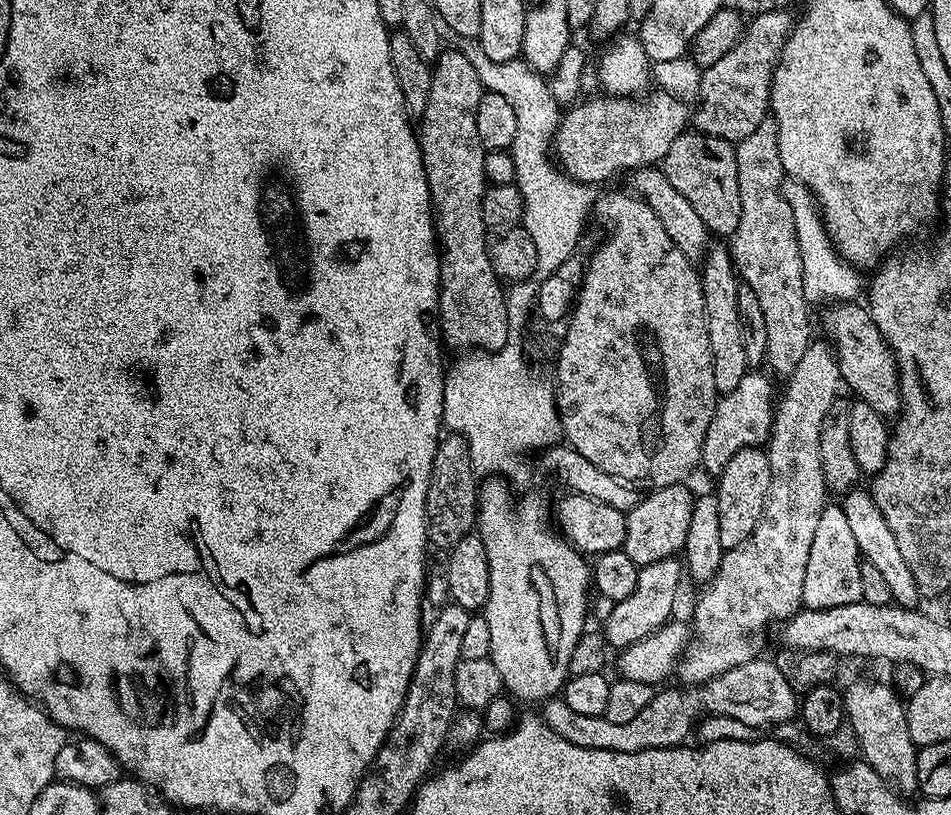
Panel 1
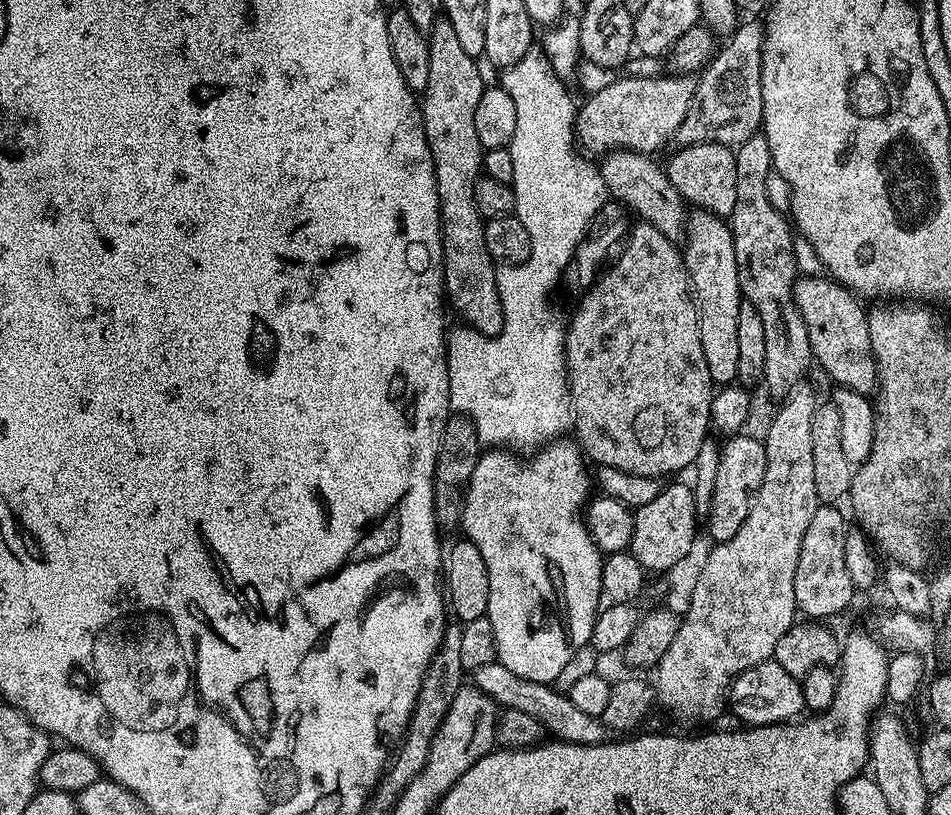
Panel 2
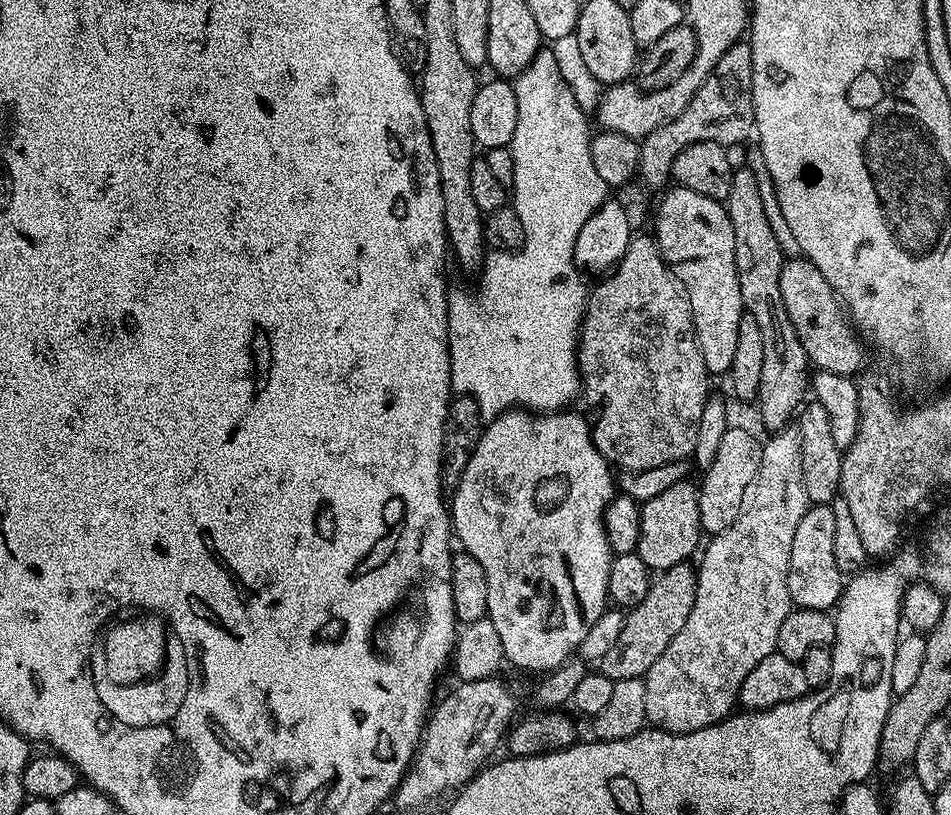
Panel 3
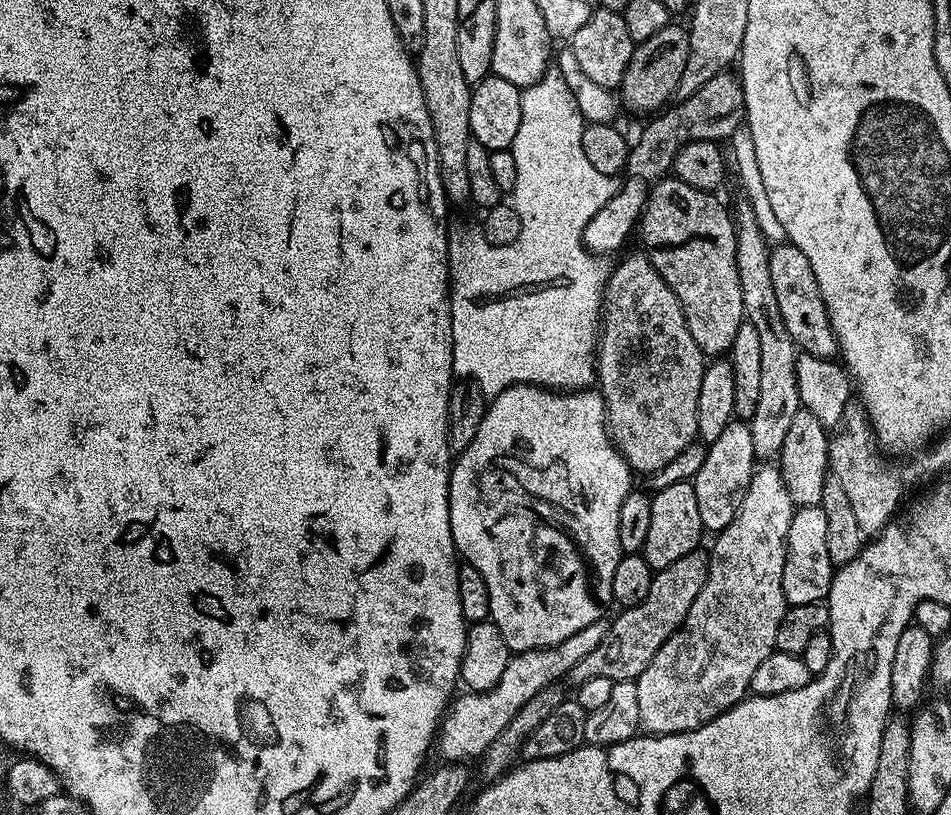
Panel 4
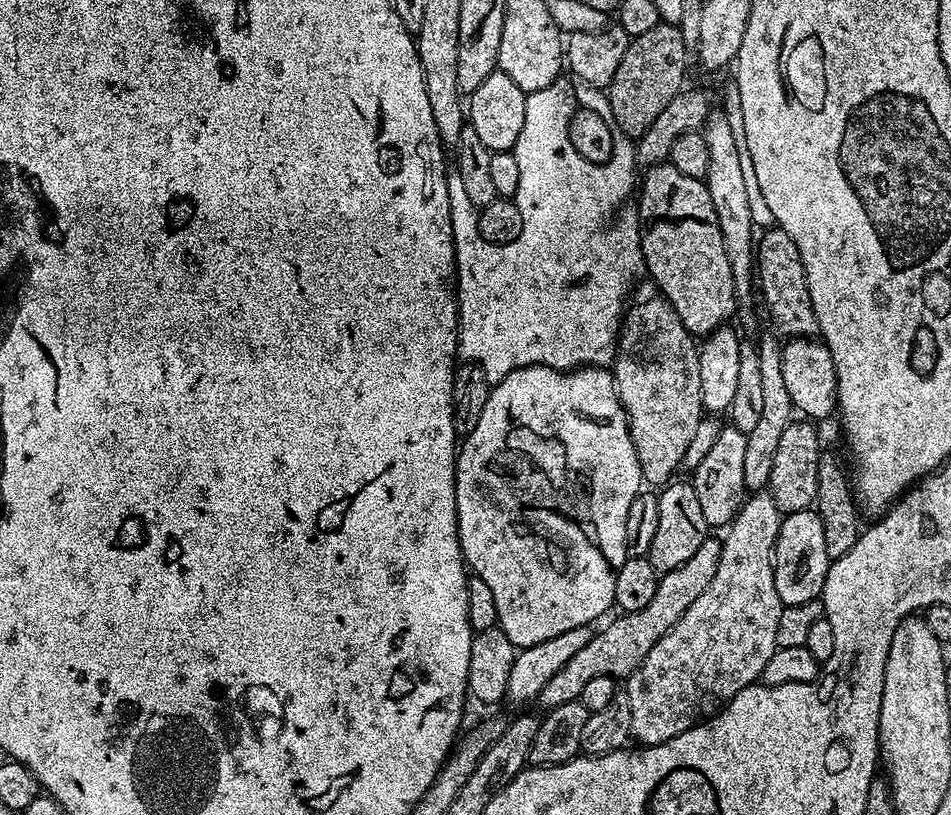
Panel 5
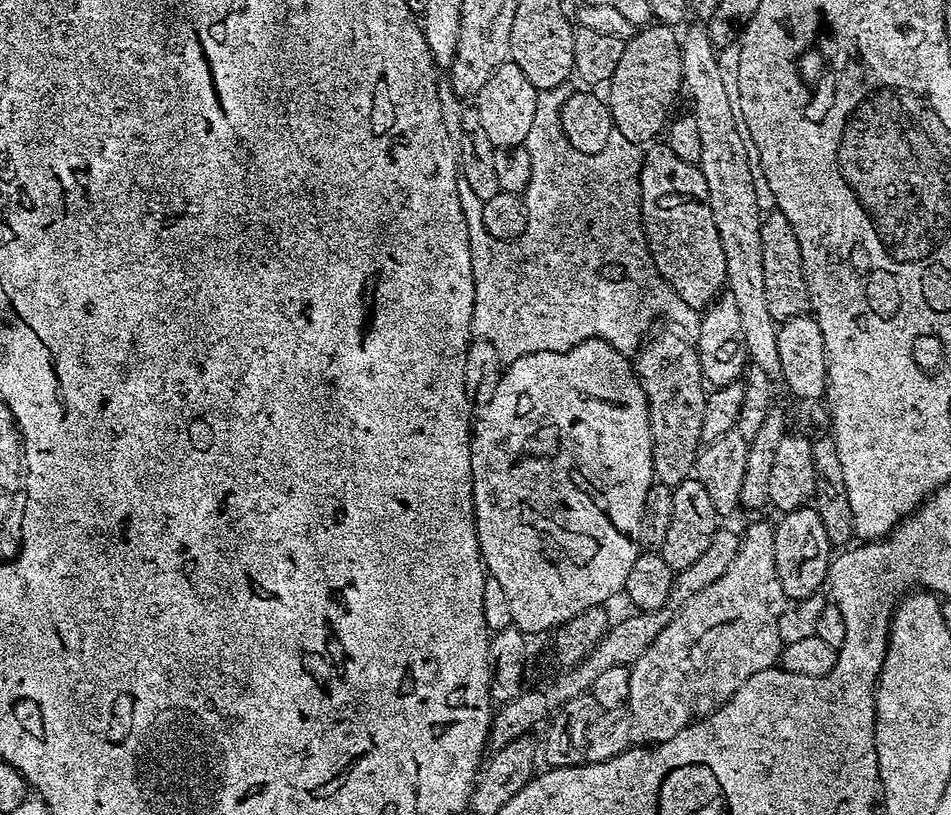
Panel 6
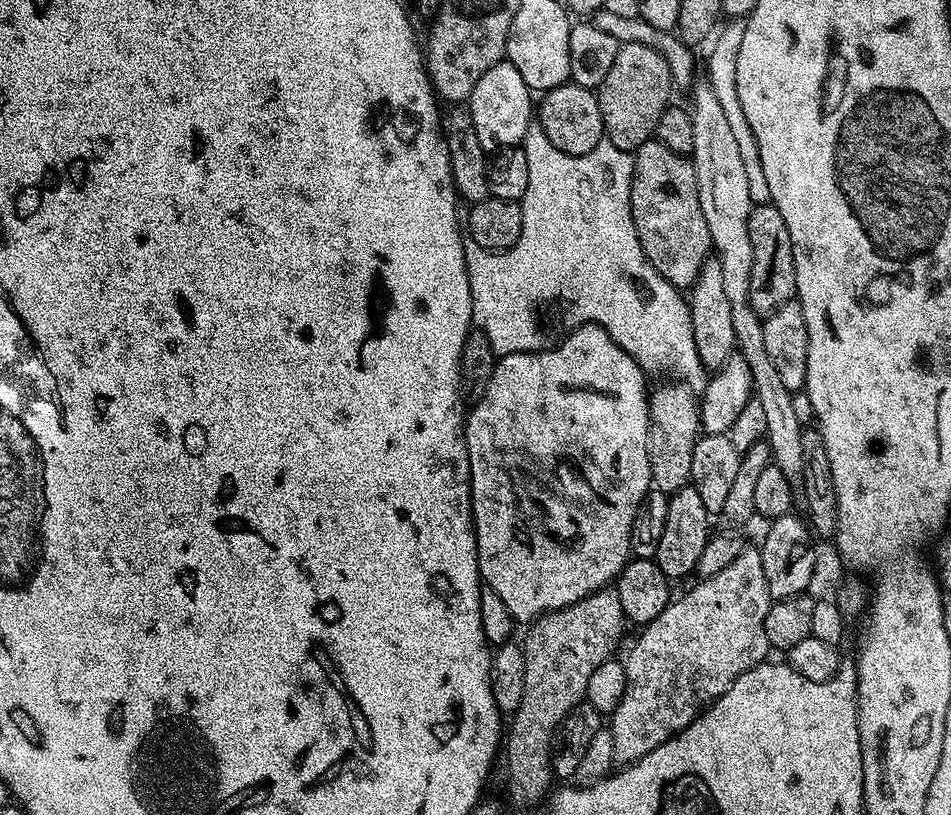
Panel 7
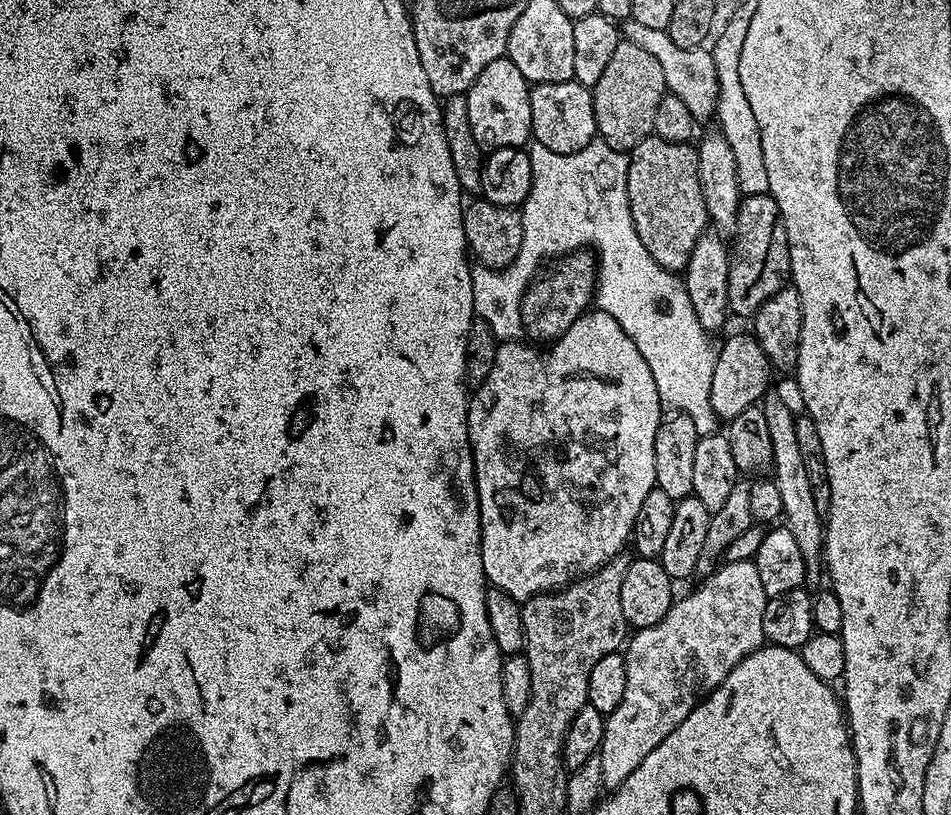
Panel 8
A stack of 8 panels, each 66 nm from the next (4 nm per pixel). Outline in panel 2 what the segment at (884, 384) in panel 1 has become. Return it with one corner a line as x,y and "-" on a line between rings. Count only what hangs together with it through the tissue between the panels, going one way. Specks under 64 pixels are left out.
824,274
815,276
801,275
794,285
794,302
798,306
798,314
802,314
802,322
806,322
806,338
810,338
810,350
813,361
833,380
833,385
849,388
858,394
871,397
878,387
876,379
876,355
870,346
870,326
865,305
855,292
848,291
843,284

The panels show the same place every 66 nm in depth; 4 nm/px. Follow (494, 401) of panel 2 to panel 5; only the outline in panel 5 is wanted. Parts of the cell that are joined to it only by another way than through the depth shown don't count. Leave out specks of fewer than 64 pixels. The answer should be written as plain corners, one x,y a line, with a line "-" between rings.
564,74
546,86
546,90
534,90
526,95
526,122
522,122
522,134
518,134
514,149
518,162
518,190
514,199
522,214
522,234
518,234
514,242
486,242
480,233
475,211
453,210
450,214
456,251
454,283
458,306
458,356
461,361
480,365
489,385
497,384
515,368
535,364
561,370
604,366
613,359
618,348
620,326
626,311
624,299
632,288
632,279
642,272
642,228
636,222
612,224
609,228
604,228
604,223
637,187
636,145
629,137
620,134
613,139
612,157
605,164
582,158
568,137
568,123
577,111
573,81

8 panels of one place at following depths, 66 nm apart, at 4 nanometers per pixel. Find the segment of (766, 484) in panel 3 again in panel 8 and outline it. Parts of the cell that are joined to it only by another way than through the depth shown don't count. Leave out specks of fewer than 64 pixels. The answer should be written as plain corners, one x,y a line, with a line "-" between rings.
755,559
742,562
724,562
693,590
689,596
677,599
668,613
658,623
631,633
623,653
626,662
626,694
618,702
618,710
607,713
604,733
600,743
599,757
602,766
602,784
614,790
642,766
642,758
666,738
690,714
690,710
718,685
754,650
765,643
762,630
762,614
766,614
768,601
766,590
762,590
762,578
758,574

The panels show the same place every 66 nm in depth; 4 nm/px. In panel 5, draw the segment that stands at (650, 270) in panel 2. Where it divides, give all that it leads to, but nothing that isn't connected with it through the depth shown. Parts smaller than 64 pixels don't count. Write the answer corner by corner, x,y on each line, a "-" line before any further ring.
653,294
625,311
618,337
618,351
610,371
616,379
616,392
628,412
628,429
632,431
632,441
640,463
640,475
647,483
649,480
650,483
656,484
652,486
667,485
675,477
672,475
681,471
682,454
686,454
686,446
690,446
694,430
698,430
700,425
704,403
698,378
699,357
697,341
692,333
686,330
686,326
682,326
680,316
672,303
663,296

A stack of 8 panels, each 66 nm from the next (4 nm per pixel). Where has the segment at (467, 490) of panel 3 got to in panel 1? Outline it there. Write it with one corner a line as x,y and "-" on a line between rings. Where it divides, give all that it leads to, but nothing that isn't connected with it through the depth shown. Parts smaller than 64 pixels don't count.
504,478
485,480
488,481
485,484
483,481
478,488
476,528
486,546
486,558
490,562
490,598
482,610
486,626
490,626
488,655
494,662
509,697
517,701
543,702
555,697
563,689
564,682
570,675
570,654
574,654
578,638
586,631
584,619
588,616
590,564
584,553
565,540
550,523
549,505
547,508
535,494
521,495
517,499

